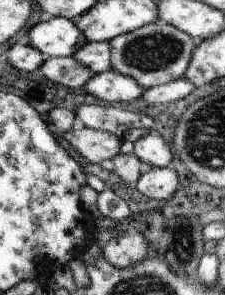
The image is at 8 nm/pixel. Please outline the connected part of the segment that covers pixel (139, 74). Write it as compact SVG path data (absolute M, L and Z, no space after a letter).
M160 19L153 25L140 27L135 31L111 39L109 45L111 45L111 67L113 67L111 70L117 71L125 77L133 78L139 86L148 90L153 86L160 86L183 78L191 63L197 41L191 39L177 27Z

